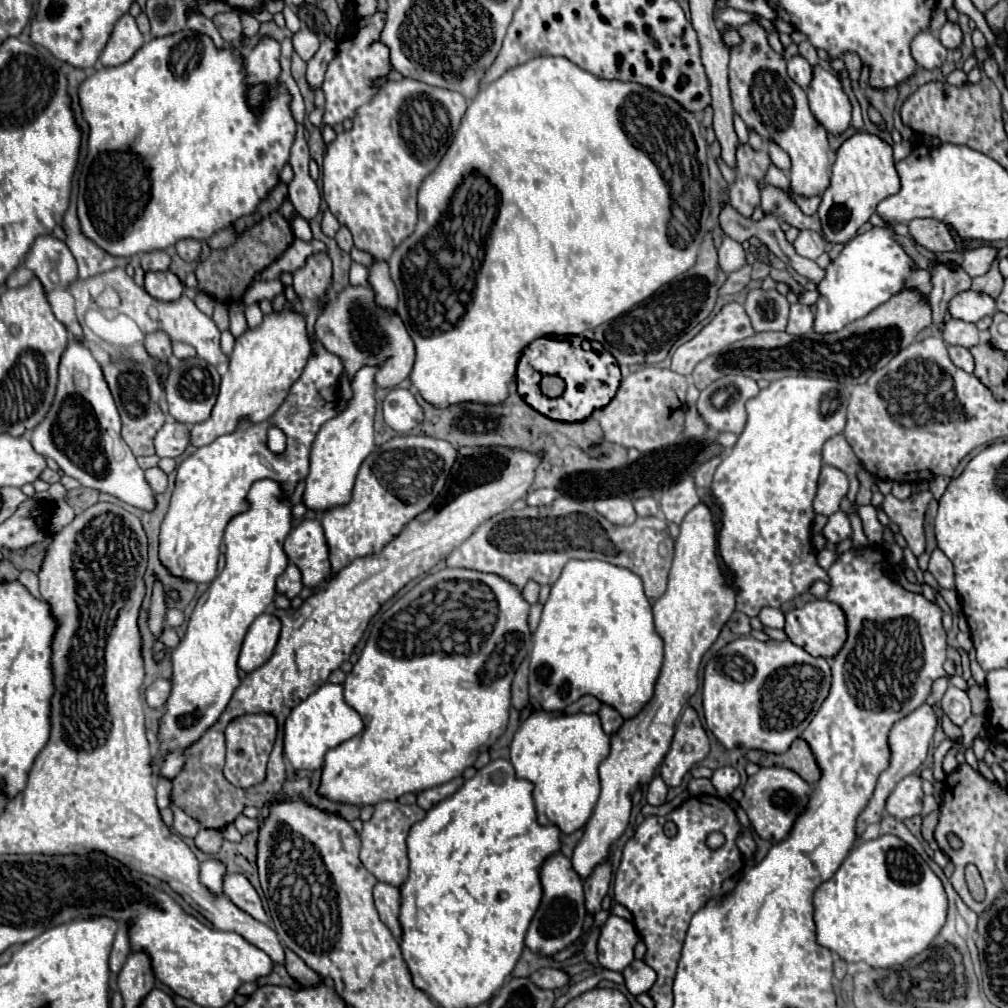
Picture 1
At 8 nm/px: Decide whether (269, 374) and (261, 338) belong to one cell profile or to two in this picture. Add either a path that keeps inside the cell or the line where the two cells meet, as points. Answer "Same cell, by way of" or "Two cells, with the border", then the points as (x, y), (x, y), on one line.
Same cell, by way of (264, 375)

